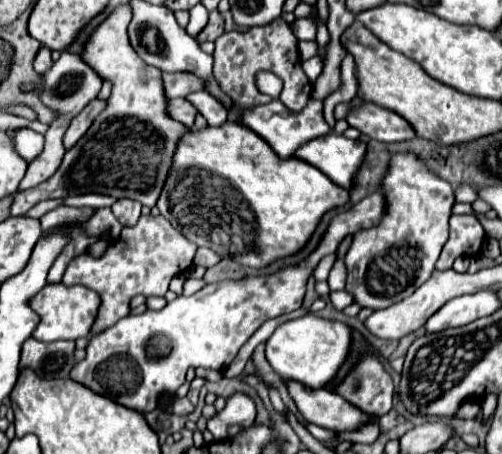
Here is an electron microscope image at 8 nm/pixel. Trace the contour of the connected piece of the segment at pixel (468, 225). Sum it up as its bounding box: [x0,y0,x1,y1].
[436,215,486,269]

